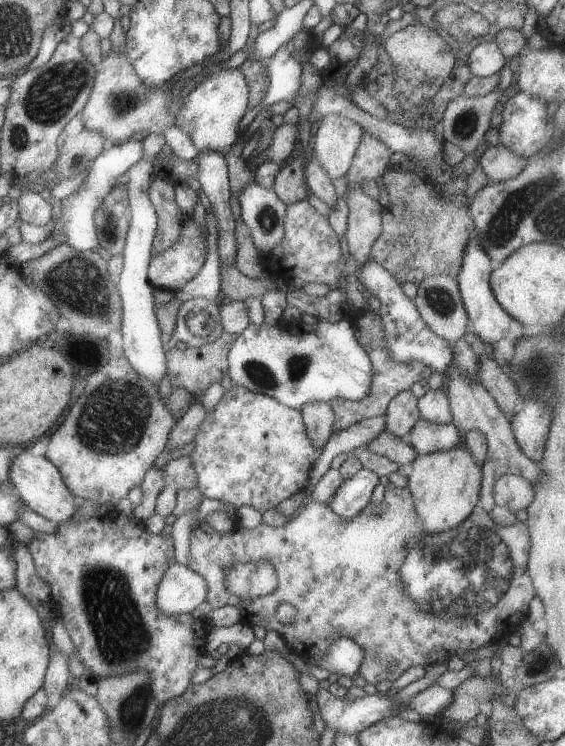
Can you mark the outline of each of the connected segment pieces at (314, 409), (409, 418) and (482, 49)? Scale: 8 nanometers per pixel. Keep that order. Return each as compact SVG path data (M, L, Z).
M305 402L300 408L307 438L318 450L332 434L334 414L327 402Z
M401 391L389 401L385 413L385 430L393 436L406 440L409 430L420 418L418 398L411 391Z
M475 41L469 53L468 68L475 77L487 77L497 73L505 64L505 56L493 43Z

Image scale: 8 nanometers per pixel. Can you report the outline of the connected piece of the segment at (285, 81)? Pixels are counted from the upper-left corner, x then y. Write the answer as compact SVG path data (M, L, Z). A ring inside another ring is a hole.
M284 44L277 48L264 65L269 71L267 91L257 106L245 110L239 122L240 131L246 128L263 108L268 108L273 102L279 101L292 104L297 96L302 68L298 60L291 58Z

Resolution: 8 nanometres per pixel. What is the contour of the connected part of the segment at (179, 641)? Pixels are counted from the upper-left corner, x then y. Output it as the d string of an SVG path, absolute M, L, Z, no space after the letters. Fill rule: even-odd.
M99 513L78 522L71 516L56 524L57 528L49 534L35 533L24 545L32 556L39 578L49 586L55 618L59 617L64 624L84 672L97 682L105 676L145 670L149 674L151 696L162 704L182 695L191 683L191 676L198 669L197 658L204 652L208 625L190 613L165 616L157 610L155 592L158 582L169 564L174 563L172 540L155 531L153 526L139 526L132 513L117 513L113 519Z

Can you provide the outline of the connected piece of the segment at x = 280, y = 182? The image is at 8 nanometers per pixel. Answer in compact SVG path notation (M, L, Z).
M295 155L289 164L284 164L275 174L271 187L277 198L286 206L305 199L309 193L304 166L305 161Z

